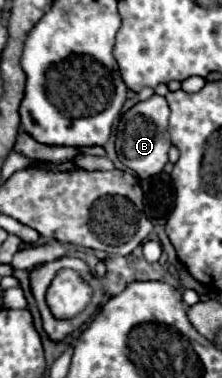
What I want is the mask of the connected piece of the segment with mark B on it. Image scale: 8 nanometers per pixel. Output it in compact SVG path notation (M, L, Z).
M153 94L145 102L137 102L131 110L127 110L117 126L117 158L131 168L139 178L155 176L163 170L163 166L169 162L167 150L171 146L169 134L167 134L167 122L169 122L169 106L163 96Z

